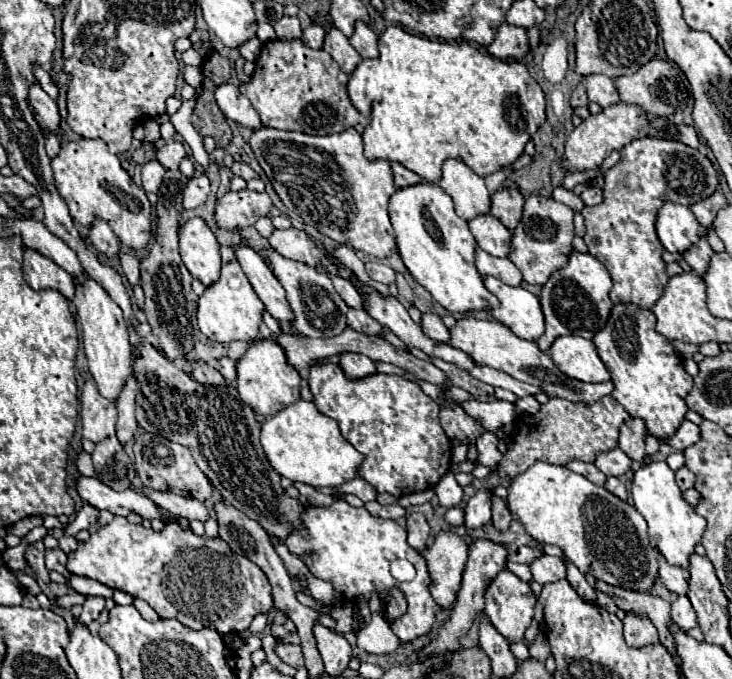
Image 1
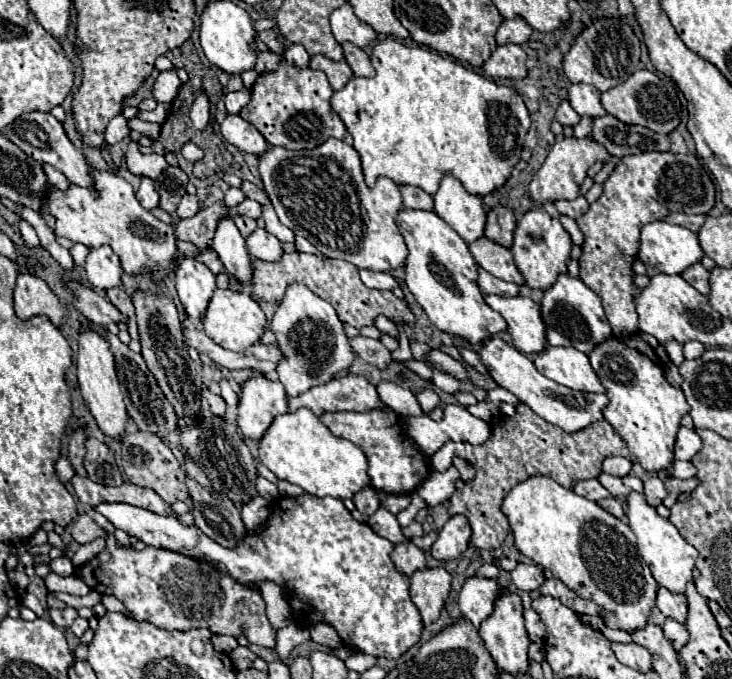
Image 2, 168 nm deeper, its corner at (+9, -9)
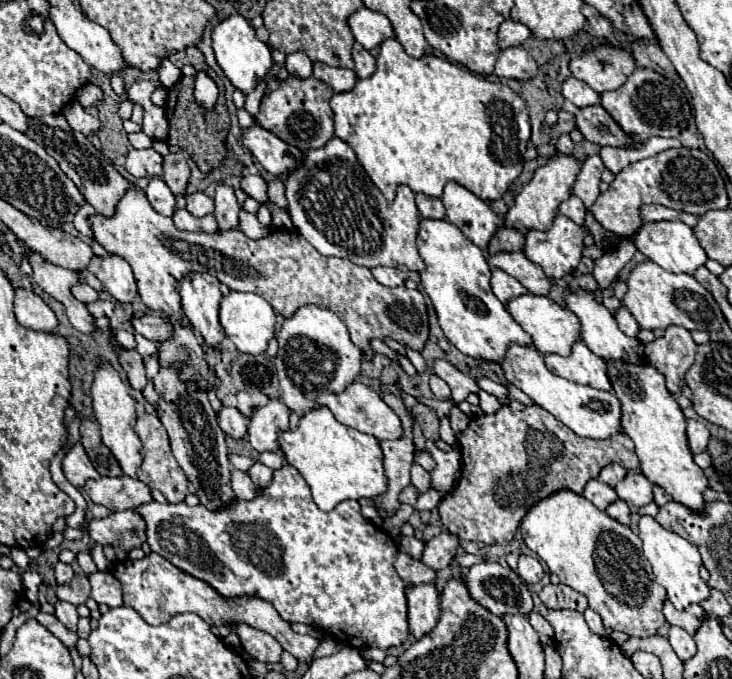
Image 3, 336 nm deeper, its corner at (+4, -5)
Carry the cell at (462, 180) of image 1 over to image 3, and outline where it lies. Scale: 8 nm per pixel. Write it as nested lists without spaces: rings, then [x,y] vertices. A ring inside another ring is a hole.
[[[449,182],[445,186],[441,200],[449,222],[455,224],[481,250],[487,248],[493,234],[503,226],[501,218],[481,198],[457,182]]]

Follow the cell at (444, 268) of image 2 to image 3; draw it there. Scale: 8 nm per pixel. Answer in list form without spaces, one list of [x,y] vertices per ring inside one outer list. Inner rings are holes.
[[[421,220],[417,236],[419,254],[427,268],[421,272],[421,284],[431,298],[439,324],[447,340],[457,346],[465,356],[485,362],[501,364],[511,344],[533,346],[531,336],[513,320],[505,304],[491,292],[491,270],[481,248],[467,240],[457,226],[447,220]]]

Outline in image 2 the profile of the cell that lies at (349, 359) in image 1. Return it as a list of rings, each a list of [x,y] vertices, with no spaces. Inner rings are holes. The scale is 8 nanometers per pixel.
[[[362,374],[336,376],[322,386],[314,386],[304,394],[288,398],[289,412],[296,412],[298,408],[310,408],[316,416],[322,416],[328,410],[366,412],[368,408],[380,408],[380,406],[384,404],[378,398],[376,388]]]

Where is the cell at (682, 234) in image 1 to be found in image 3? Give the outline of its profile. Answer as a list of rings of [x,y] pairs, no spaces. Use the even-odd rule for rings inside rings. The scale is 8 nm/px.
[[[651,222],[651,224],[643,224],[637,238],[635,238],[635,246],[655,264],[659,264],[663,270],[667,272],[685,272],[685,274],[693,274],[699,266],[703,266],[707,262],[707,254],[705,250],[699,246],[693,230],[687,224],[681,222]]]

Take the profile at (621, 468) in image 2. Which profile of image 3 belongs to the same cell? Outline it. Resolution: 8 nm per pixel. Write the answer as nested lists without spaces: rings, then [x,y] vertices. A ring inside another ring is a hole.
[[[609,464],[609,466],[605,466],[603,470],[601,470],[601,474],[599,474],[599,482],[603,482],[603,484],[607,484],[607,486],[611,486],[611,488],[615,488],[623,478],[625,478],[625,468],[621,468],[619,464]]]

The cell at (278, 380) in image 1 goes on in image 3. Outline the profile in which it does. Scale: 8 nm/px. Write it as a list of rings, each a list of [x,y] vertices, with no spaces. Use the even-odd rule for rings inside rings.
[[[269,400],[249,418],[249,442],[257,452],[277,452],[279,434],[289,430],[289,408],[281,400]]]

